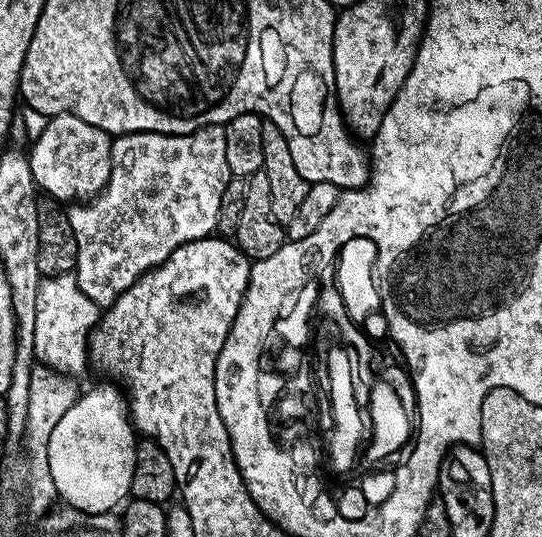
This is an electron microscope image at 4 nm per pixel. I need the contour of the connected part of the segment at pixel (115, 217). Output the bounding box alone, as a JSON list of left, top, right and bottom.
[67,126,228,309]

